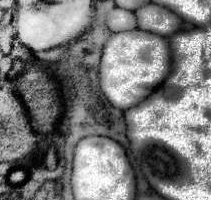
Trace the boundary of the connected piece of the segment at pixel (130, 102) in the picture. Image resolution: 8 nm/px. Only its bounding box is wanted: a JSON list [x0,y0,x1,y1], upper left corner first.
[99,29,171,109]

